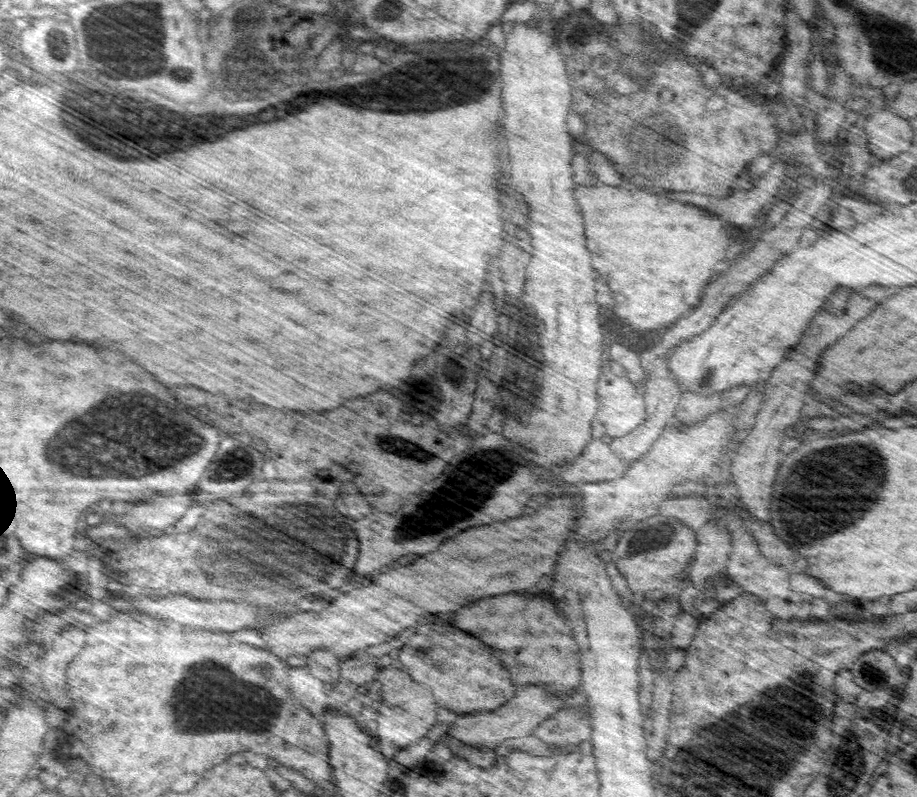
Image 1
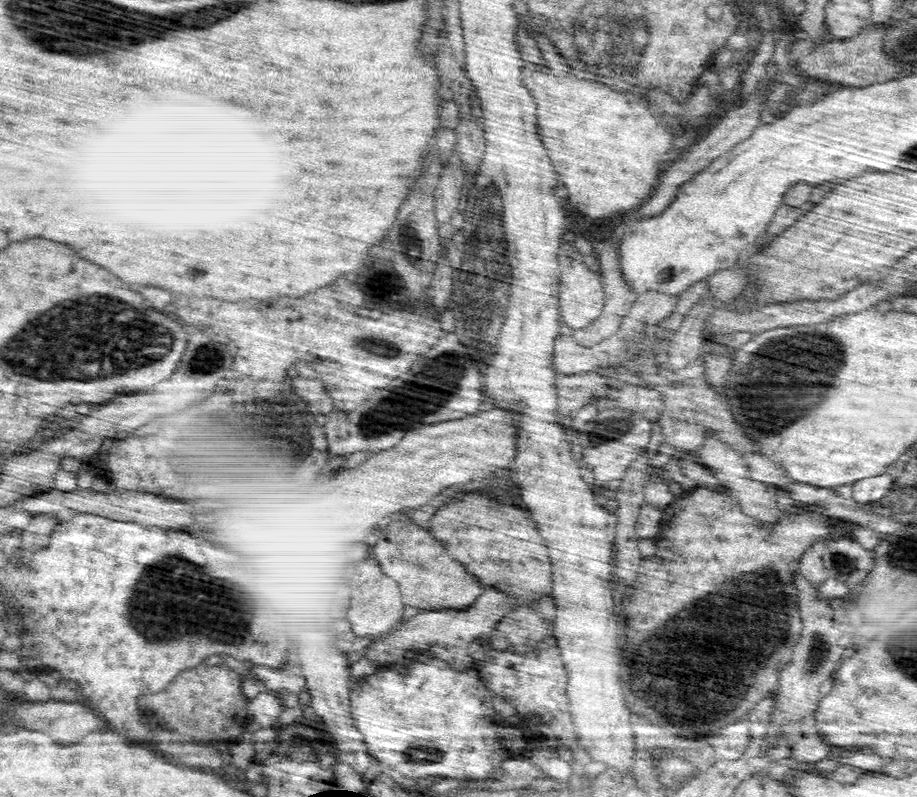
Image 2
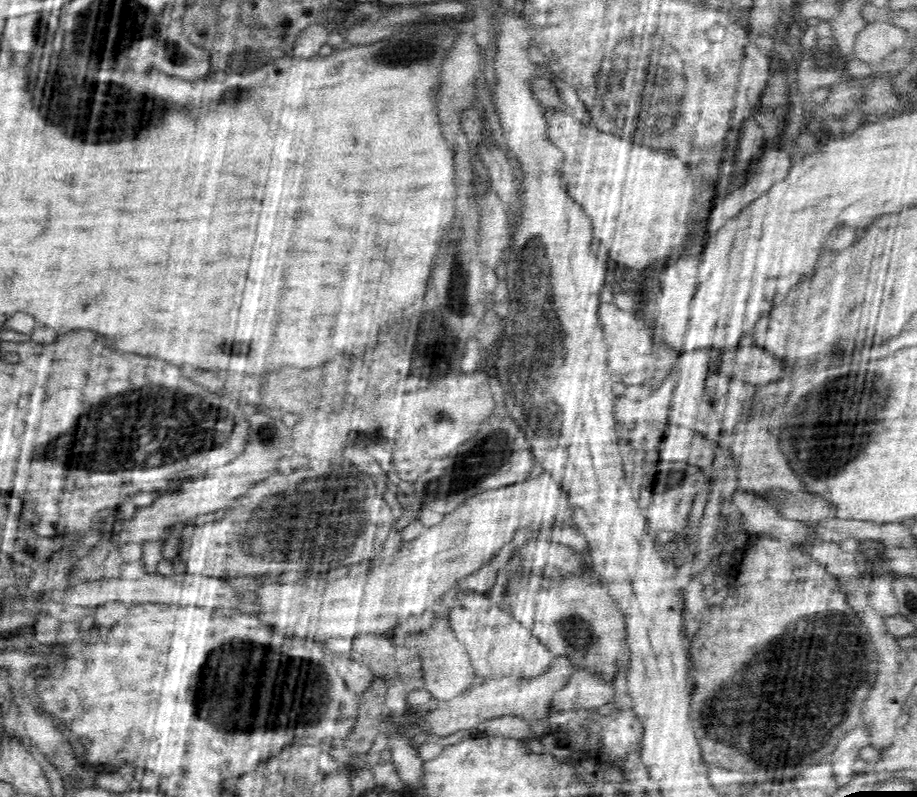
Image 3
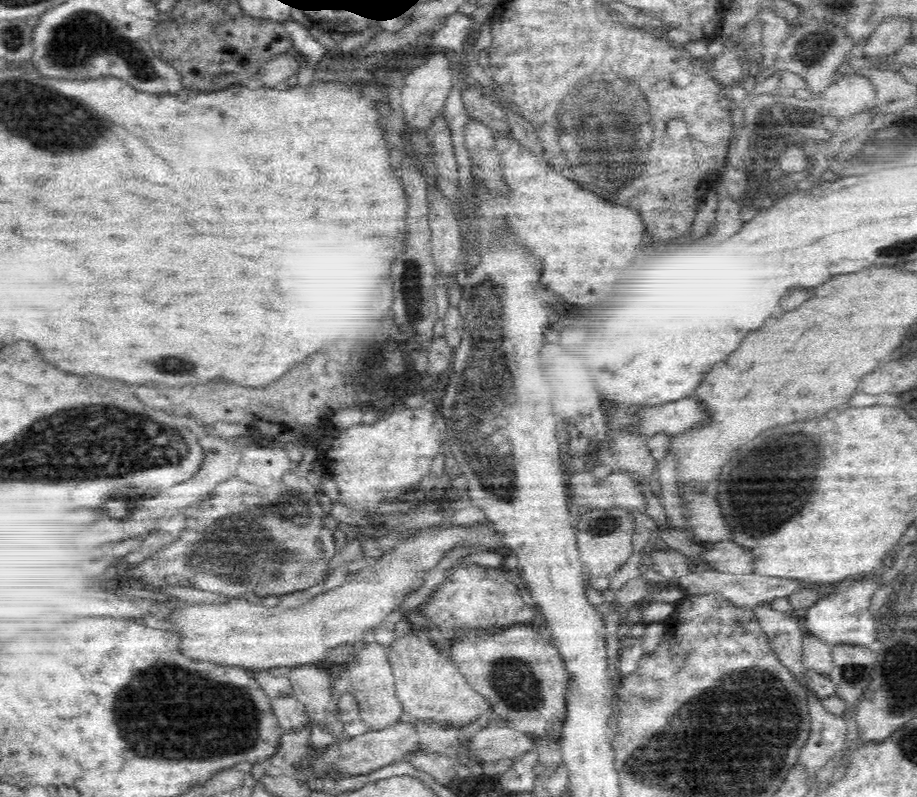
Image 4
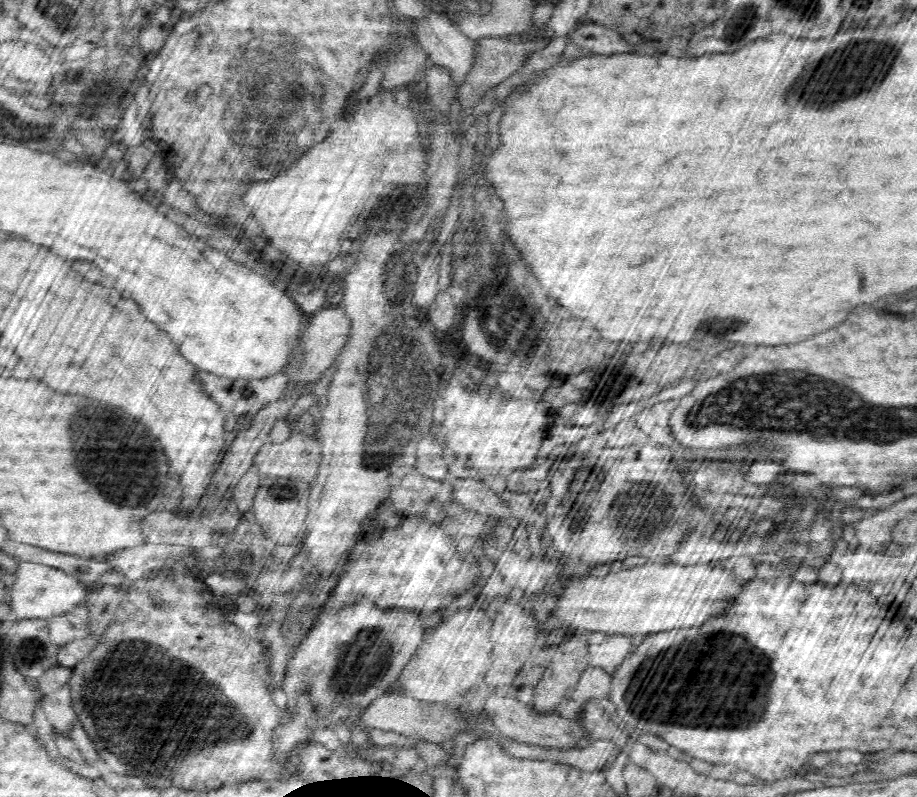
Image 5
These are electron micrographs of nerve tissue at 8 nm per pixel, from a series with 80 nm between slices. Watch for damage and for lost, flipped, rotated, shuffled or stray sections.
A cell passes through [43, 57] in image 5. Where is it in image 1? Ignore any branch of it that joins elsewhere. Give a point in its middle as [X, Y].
[888, 134]

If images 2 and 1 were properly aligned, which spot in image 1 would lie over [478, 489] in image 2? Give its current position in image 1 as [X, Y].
[510, 595]

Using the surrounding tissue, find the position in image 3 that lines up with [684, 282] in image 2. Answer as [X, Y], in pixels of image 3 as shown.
[734, 329]

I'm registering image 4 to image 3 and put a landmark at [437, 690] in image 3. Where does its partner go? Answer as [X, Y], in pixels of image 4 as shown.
[368, 724]

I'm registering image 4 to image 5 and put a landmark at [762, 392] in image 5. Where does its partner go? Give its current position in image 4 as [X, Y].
[117, 427]

